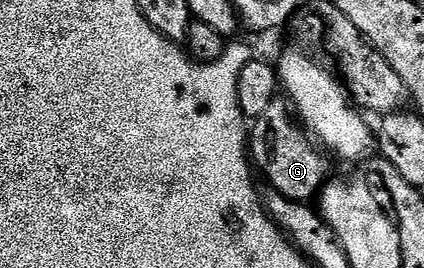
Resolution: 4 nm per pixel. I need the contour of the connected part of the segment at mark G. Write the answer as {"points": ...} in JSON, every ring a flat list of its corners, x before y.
{"points":[[279,98,274,100,269,110,265,110,265,114,261,114,258,120,254,121,249,132,249,155,254,167,261,176,263,171,264,178,271,183,270,187,274,191,280,192,286,200,305,204,314,201,323,191,324,184,328,183,326,160,328,157,301,127,292,109,286,103,283,105,282,101]]}

